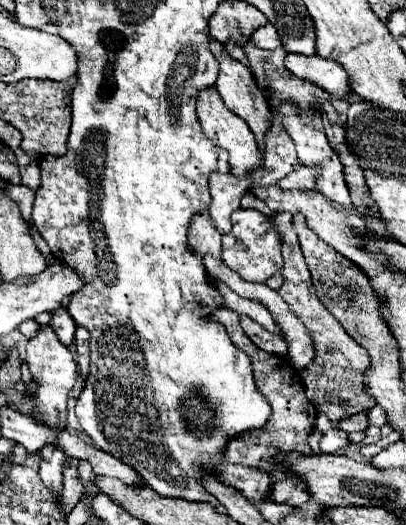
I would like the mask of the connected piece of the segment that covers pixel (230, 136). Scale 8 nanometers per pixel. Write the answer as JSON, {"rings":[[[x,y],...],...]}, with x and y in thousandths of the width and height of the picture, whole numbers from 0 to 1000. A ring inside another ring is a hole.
{"rings":[[[512,166],[498,170],[483,185],[483,204],[488,204],[488,227],[502,242],[502,253],[537,276],[552,280],[567,291],[567,330],[581,337],[611,337],[621,322],[631,322],[645,310],[645,288],[635,284],[626,257],[616,250],[616,242],[586,223],[576,219],[547,192],[547,185],[532,177],[532,166]]]}

